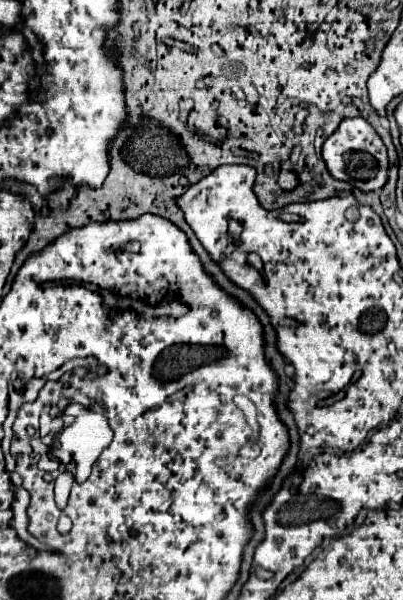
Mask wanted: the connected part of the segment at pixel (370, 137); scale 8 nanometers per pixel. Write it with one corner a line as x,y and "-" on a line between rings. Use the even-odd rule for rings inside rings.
363,117
341,121
337,131
329,135
323,143
323,161
335,179
347,181
361,191
377,191
387,181
387,149
377,131

